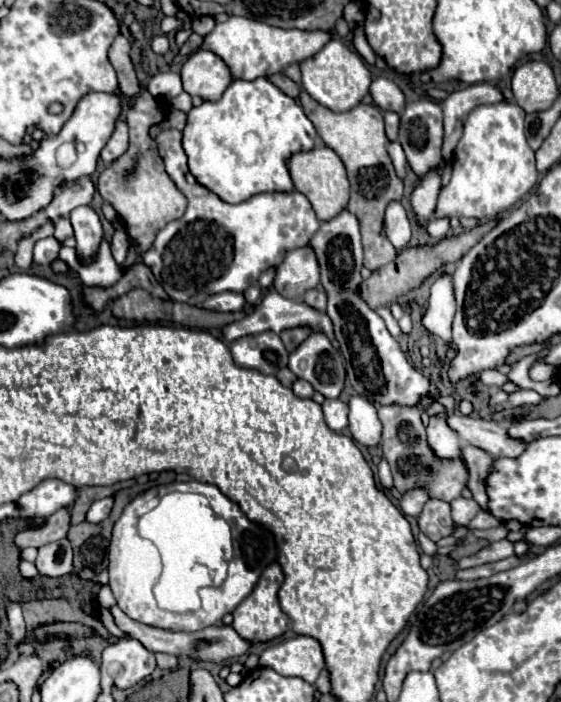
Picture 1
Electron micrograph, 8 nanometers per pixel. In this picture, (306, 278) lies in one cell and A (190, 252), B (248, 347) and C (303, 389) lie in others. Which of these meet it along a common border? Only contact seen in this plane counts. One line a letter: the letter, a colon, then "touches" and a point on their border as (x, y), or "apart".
A: touches (288, 251)
B: apart
C: apart

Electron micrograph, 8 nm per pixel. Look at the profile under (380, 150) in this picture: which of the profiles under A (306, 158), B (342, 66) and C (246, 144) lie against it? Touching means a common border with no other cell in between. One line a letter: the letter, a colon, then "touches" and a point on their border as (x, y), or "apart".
A: touches (344, 168)
B: touches (326, 106)
C: touches (308, 118)

